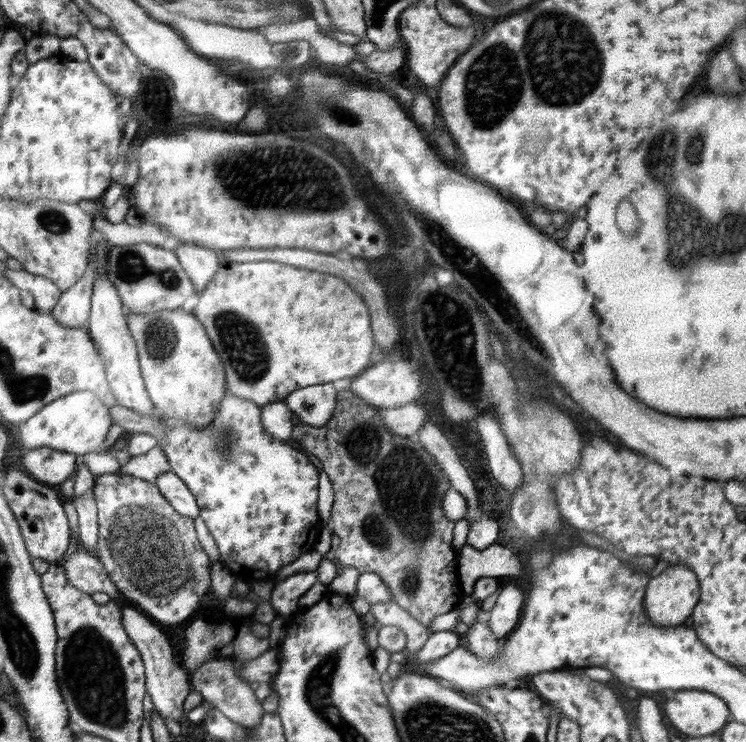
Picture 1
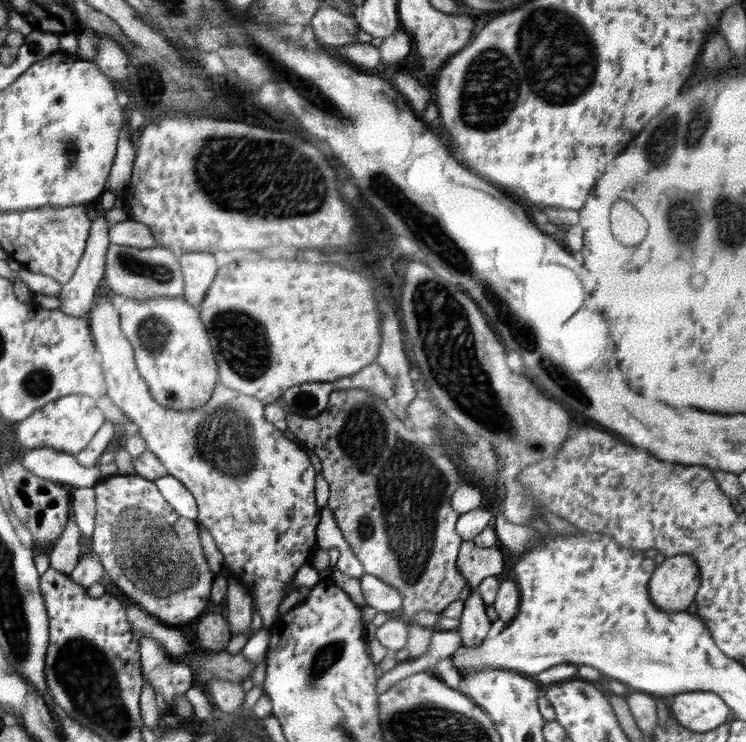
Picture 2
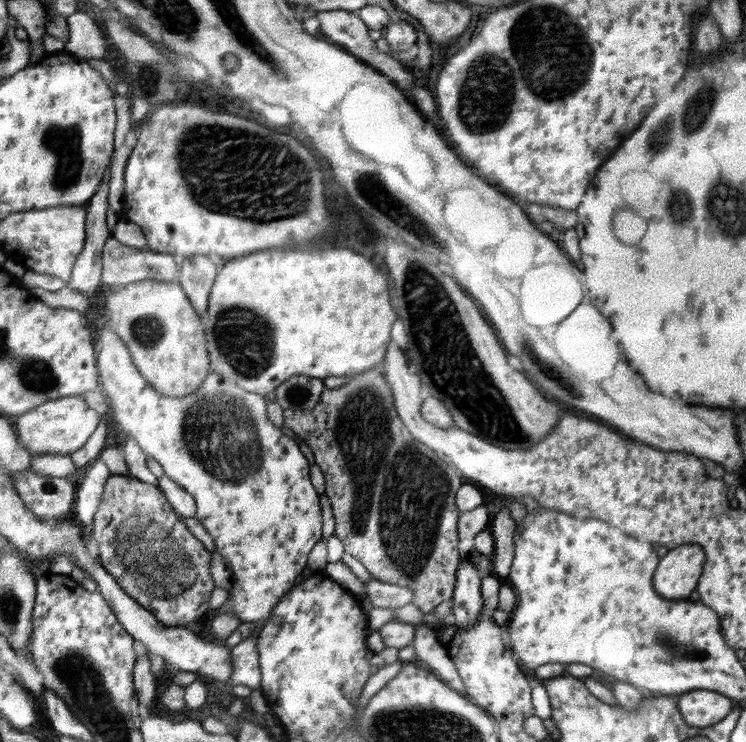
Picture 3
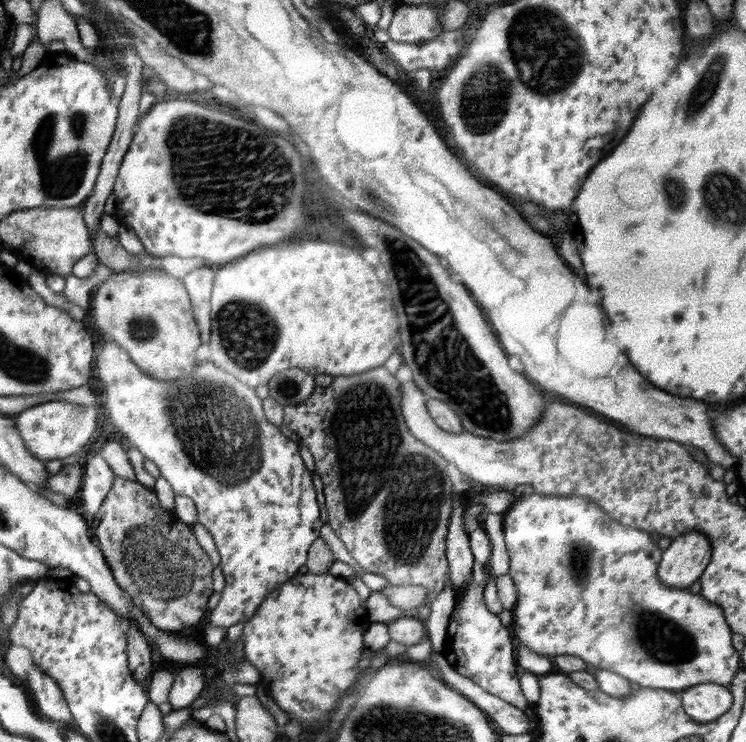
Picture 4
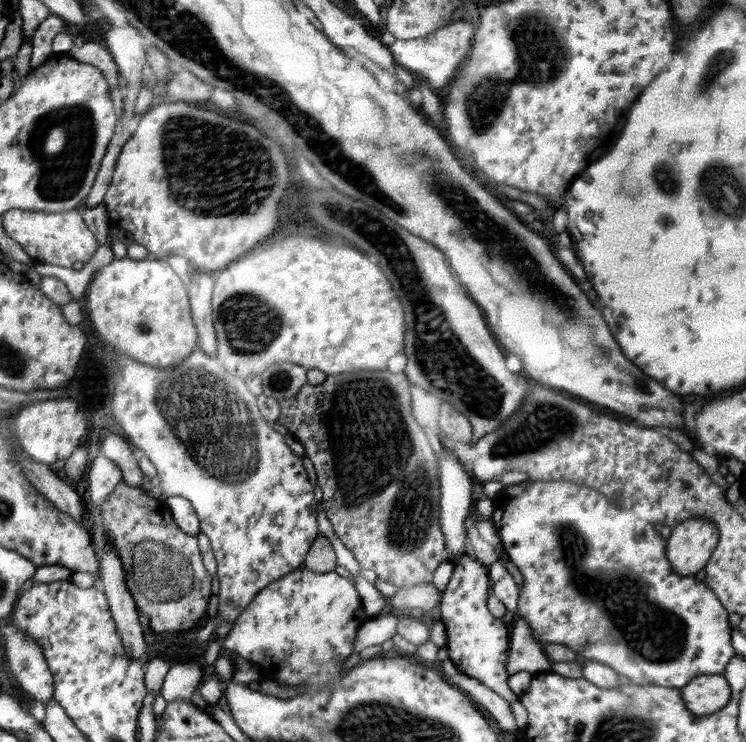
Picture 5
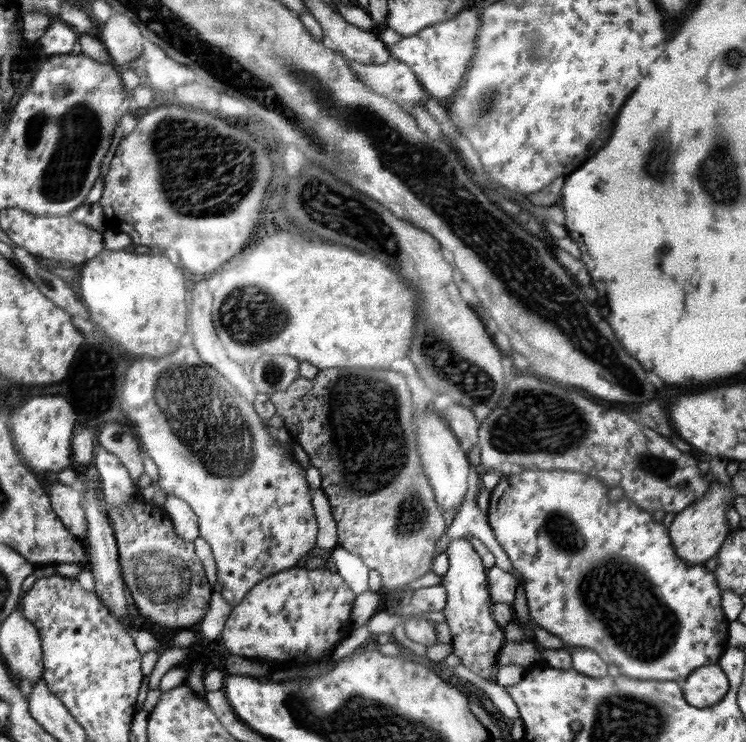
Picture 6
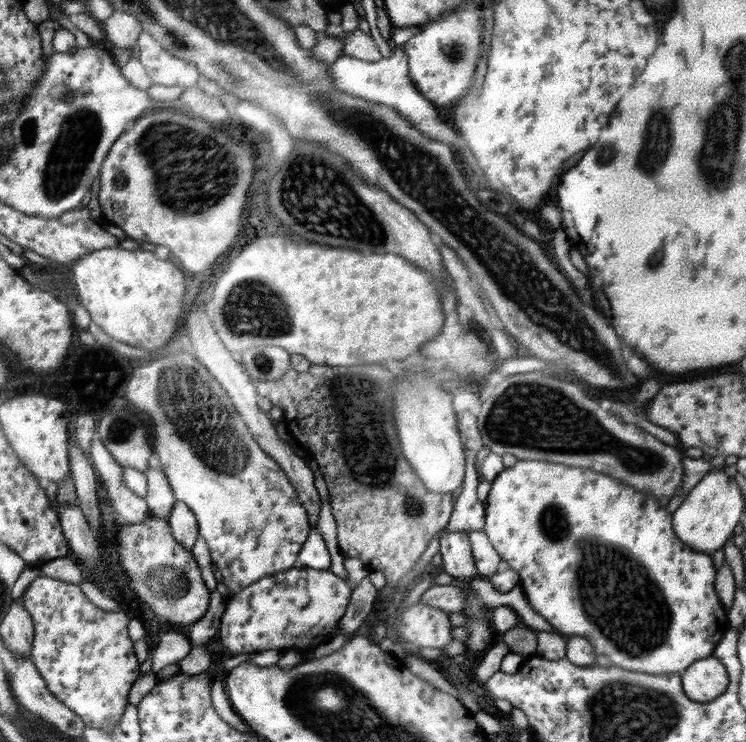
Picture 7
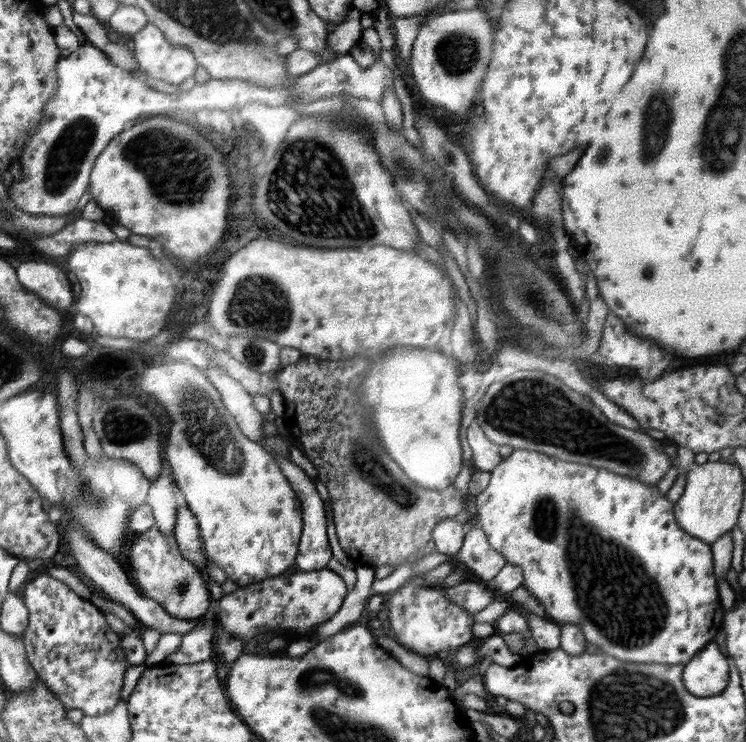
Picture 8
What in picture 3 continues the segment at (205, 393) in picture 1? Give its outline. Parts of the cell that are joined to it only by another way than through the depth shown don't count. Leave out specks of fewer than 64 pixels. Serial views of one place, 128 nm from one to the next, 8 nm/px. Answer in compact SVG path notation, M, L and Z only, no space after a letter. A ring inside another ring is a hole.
M146 279L132 282L120 288L106 289L103 319L108 322L112 332L126 344L136 369L160 395L184 397L191 395L204 383L210 372L210 358L206 354L206 340L200 328L199 314L190 306L184 289L177 281L158 281Z

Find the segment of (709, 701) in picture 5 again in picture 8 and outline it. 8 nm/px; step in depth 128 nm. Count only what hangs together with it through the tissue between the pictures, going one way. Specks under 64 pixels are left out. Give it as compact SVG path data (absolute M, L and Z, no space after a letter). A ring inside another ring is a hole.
M718 640L702 647L683 668L683 685L698 698L720 694L728 686L730 658Z

